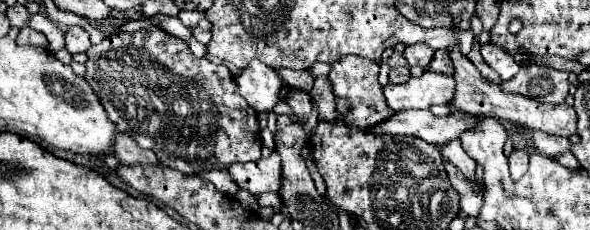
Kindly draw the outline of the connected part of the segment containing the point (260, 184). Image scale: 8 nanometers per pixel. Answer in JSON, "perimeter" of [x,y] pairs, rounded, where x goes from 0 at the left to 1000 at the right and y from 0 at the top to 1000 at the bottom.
{"perimeter":[[[461,657],[454,691],[441,691],[437,709],[397,709],[390,735],[393,778],[407,804],[407,822],[424,830],[427,848],[447,830],[471,830],[478,804],[478,700],[471,665]]]}

